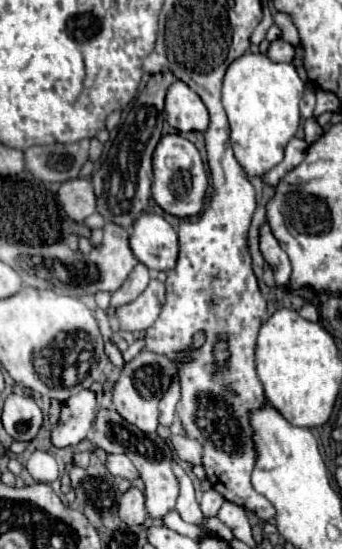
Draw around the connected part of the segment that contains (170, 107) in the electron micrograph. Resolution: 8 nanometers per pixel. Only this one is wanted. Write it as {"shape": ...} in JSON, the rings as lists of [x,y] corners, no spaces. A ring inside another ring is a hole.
{"shape":[[[180,80],[168,88],[164,114],[166,122],[180,132],[190,132],[190,130],[202,132],[208,128],[208,110],[204,102],[194,90],[190,90]]]}

